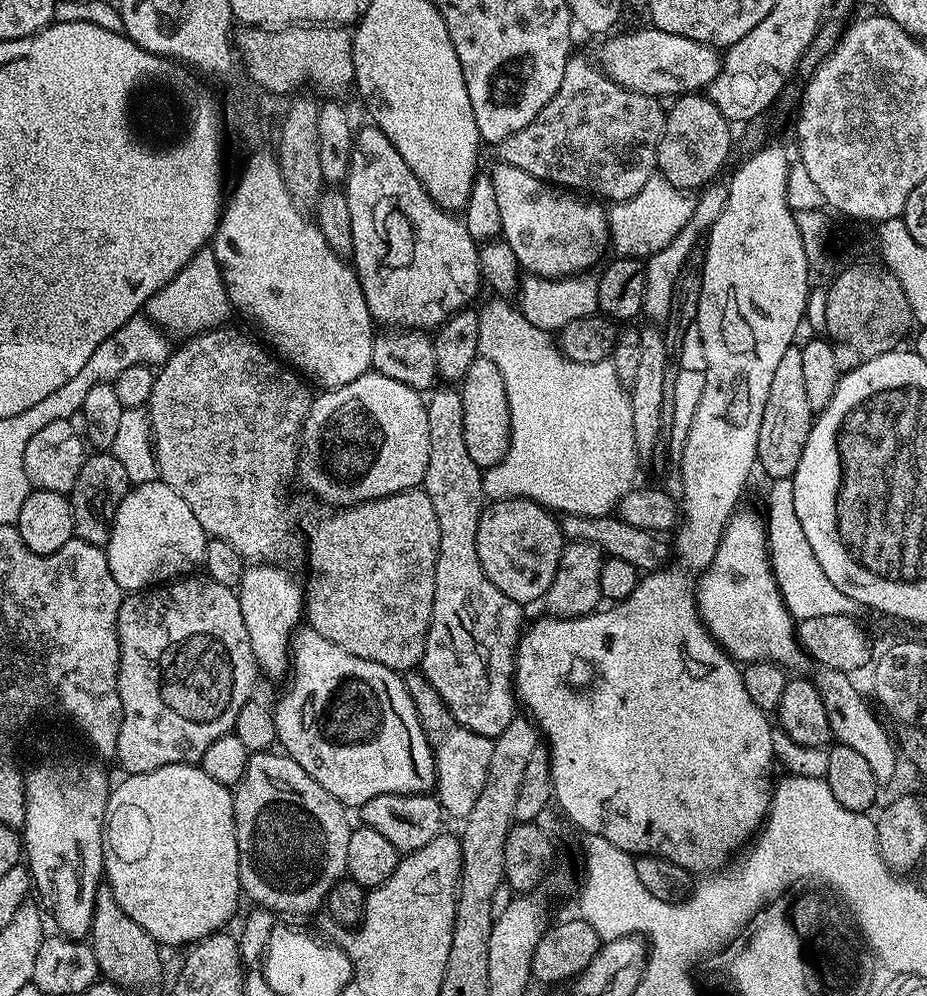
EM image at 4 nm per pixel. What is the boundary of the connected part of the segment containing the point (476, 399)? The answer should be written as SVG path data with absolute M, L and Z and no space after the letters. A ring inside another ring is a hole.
M479 355L474 362L470 362L470 370L466 370L459 390L462 398L462 434L466 438L466 450L470 453L470 458L474 458L481 470L502 462L510 440L510 408L506 402L506 389L501 371L489 358Z

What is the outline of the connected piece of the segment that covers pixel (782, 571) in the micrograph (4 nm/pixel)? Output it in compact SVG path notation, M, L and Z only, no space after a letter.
M773 480L768 492L768 516L766 515L766 535L768 537L768 559L772 562L772 573L776 579L776 589L782 594L793 621L818 618L818 614L856 614L862 605L854 598L846 598L830 578L818 566L810 541L802 531L802 522L794 514L794 486L791 480Z

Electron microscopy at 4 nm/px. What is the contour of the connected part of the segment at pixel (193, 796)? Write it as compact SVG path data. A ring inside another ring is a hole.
M171 764L170 766L162 766L158 770L150 770L142 774L128 774L123 777L125 780L120 785L113 787L108 793L108 809L104 815L104 874L103 879L106 881L106 887L114 894L114 902L118 902L118 906L122 906L122 910L126 910L129 918L134 918L134 922L138 922L138 926L142 926L142 930L146 930L146 934L150 934L150 938L154 938L156 943L161 946L167 944L184 944L183 946L191 946L198 940L204 940L207 936L211 936L213 932L221 931L225 927L224 924L236 912L236 907L242 901L242 893L240 890L240 859L238 858L238 842L236 841L236 823L234 822L234 806L232 805L233 793L227 787L218 782L214 782L214 778L210 778L210 774L206 774L196 764Z

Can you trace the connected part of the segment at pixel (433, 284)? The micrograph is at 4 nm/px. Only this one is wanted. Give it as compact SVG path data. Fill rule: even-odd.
M367 126L355 133L352 138L352 153L350 154L350 170L348 171L348 179L346 181L346 191L348 193L348 201L350 202L350 223L354 225L354 250L352 251L350 260L356 270L356 277L360 279L362 286L362 294L366 298L366 306L370 310L373 321L382 323L384 326L395 326L397 328L419 328L421 330L435 330L448 319L454 312L460 311L462 308L469 307L473 303L472 299L476 296L480 284L482 288L482 277L480 275L480 267L478 266L478 244L477 241L470 238L470 234L466 230L463 219L459 215L448 212L445 208L440 208L432 199L430 194L426 194L426 190L422 186L422 182L418 182L418 178L414 178L414 170L410 170L410 166L406 166L406 161L402 159L402 154L398 154L398 150L394 150L394 142L390 142L390 138L386 138L386 134L382 134L382 130L375 126Z

